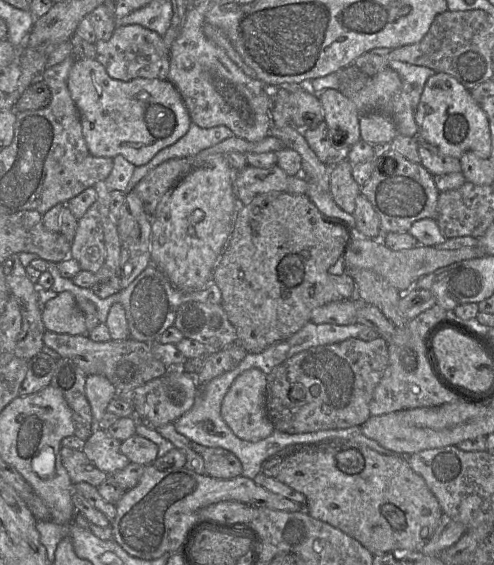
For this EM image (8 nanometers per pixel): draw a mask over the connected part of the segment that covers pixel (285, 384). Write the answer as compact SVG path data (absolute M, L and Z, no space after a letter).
M379 336L371 341L349 338L301 351L267 374L267 416L275 430L287 434L362 426L371 416L370 401L388 361L388 344Z

